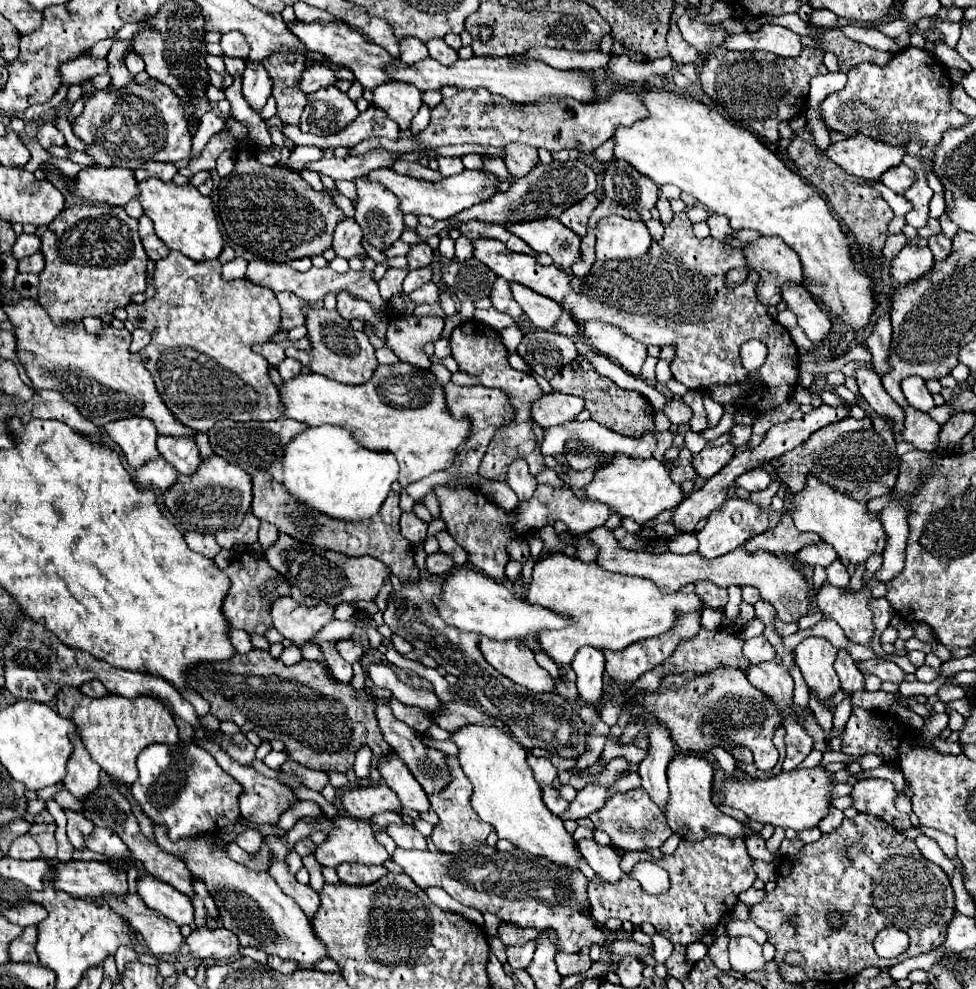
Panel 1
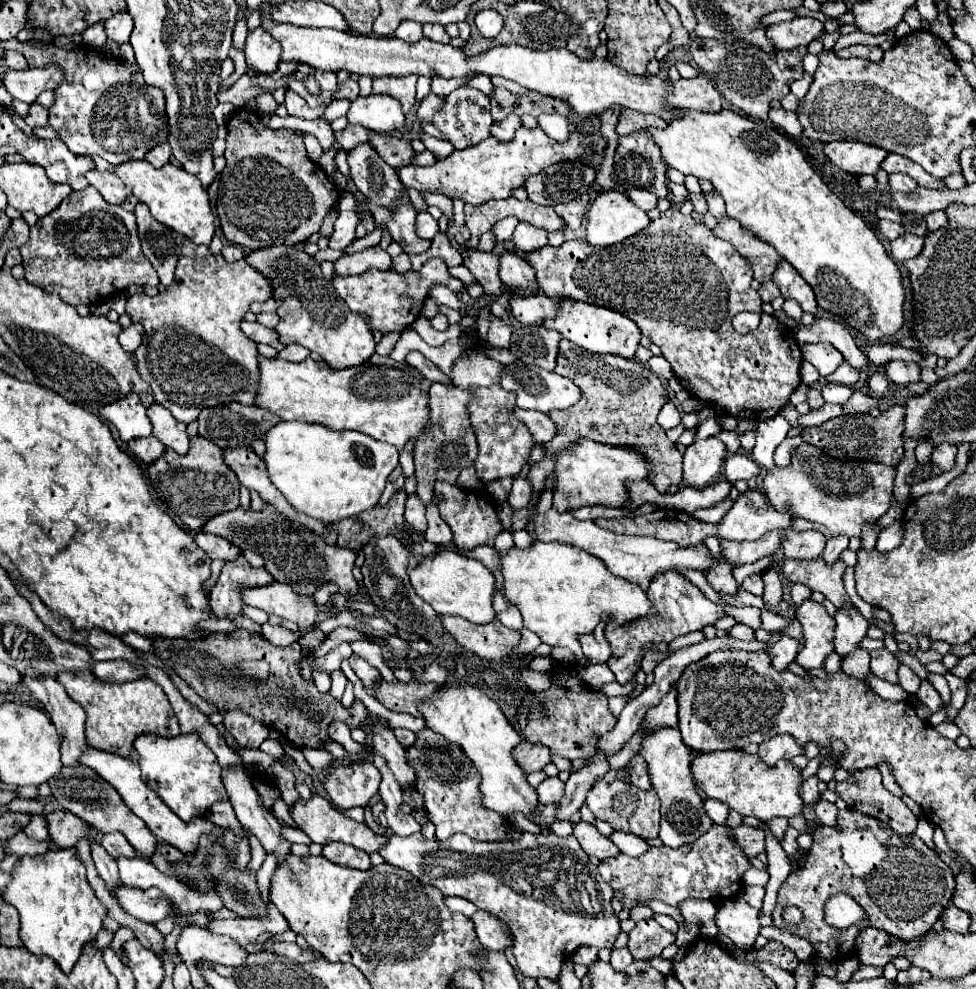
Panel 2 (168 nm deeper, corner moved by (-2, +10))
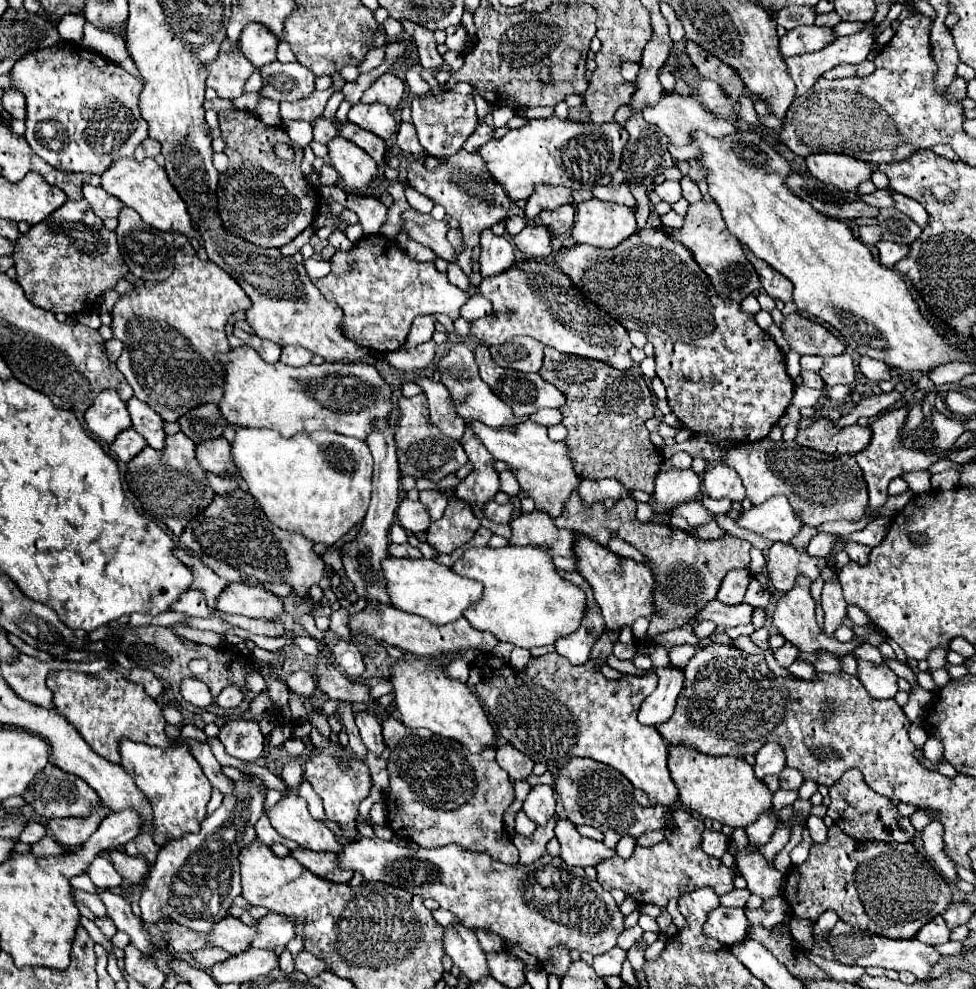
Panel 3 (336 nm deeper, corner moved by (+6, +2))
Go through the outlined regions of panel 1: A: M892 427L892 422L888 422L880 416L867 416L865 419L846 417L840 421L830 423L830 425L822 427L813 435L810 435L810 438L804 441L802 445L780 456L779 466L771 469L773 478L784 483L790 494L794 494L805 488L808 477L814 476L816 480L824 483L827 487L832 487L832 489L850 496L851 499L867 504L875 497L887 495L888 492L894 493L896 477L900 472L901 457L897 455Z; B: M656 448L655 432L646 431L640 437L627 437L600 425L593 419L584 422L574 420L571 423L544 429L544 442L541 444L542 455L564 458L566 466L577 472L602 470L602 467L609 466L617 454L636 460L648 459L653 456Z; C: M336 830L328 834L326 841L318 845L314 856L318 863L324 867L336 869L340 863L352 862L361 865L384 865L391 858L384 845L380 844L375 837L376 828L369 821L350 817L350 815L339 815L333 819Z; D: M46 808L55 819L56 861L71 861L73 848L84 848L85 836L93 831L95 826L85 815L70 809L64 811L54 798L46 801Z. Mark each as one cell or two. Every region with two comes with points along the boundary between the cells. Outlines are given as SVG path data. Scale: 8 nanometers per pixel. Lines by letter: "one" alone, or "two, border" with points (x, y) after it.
A: one
B: one
C: one
D: two, border (65, 811), (66, 836), (73, 847)

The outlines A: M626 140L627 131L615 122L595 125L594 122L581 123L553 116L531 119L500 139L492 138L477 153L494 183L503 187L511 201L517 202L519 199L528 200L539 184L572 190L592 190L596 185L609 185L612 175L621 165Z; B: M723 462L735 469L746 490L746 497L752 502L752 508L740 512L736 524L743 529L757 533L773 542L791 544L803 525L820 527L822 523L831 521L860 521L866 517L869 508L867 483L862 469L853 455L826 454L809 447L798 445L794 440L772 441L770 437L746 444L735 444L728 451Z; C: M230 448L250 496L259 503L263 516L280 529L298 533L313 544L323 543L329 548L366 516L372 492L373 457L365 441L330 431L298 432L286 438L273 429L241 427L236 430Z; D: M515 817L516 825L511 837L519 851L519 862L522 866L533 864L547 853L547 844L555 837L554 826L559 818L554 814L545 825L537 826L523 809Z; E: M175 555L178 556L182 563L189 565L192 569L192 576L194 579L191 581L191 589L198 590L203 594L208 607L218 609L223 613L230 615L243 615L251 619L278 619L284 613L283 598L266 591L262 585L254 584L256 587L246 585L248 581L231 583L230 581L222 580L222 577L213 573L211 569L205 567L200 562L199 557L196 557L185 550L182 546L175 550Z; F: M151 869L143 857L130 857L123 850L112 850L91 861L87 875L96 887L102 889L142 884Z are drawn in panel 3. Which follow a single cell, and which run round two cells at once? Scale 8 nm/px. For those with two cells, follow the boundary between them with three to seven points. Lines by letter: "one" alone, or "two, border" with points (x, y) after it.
A: one
B: two, border (753, 505), (761, 504), (771, 496), (782, 494), (803, 524)
C: one
D: two, border (536, 825), (530, 835), (514, 832)
E: two, border (231, 583), (217, 596), (215, 607)
F: two, border (107, 854), (113, 868), (126, 883)

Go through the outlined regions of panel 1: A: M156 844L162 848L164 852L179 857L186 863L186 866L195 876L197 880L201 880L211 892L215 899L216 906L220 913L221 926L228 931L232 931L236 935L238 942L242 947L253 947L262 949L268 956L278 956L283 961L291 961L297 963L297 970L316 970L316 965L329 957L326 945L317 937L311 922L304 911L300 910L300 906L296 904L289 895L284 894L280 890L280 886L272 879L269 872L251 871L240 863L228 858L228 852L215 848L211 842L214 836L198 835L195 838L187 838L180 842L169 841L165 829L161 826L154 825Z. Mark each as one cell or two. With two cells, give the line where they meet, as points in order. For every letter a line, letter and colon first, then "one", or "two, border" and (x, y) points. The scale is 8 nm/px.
A: one

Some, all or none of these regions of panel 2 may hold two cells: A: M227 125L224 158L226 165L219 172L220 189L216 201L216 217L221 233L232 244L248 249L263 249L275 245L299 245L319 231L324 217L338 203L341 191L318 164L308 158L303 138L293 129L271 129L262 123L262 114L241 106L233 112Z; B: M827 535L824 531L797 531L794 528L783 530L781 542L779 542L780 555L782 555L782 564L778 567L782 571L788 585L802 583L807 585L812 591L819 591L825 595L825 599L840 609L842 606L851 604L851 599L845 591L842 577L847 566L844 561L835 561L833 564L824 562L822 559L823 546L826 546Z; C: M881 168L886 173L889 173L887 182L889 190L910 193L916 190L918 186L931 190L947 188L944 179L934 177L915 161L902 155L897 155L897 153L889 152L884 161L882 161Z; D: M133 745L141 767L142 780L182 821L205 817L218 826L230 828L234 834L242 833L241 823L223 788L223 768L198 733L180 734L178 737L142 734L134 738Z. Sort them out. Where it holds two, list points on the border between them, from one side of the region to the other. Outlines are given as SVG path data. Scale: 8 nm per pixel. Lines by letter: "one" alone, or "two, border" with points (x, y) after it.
A: one
B: two, border (782, 556), (790, 558), (821, 556)
C: two, border (889, 174), (902, 173), (909, 175), (919, 185)
D: two, border (227, 798), (221, 798), (216, 801), (209, 808), (207, 817)

